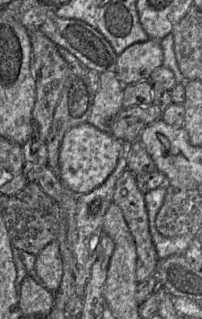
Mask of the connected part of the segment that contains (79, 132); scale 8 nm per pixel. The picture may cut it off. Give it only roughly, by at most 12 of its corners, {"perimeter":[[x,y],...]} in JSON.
{"perimeter":[[89,122],[62,140],[58,176],[75,194],[102,185],[122,142]]}

